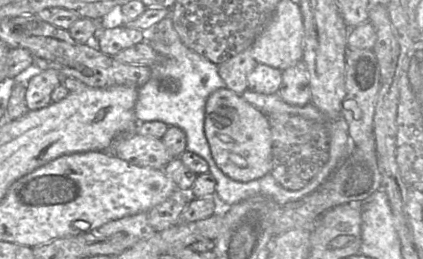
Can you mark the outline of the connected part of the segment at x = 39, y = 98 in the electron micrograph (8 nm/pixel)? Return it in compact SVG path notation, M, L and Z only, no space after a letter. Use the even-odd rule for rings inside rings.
M54 69L42 70L28 82L25 103L28 110L38 110L48 106L53 90L62 83L61 75Z

